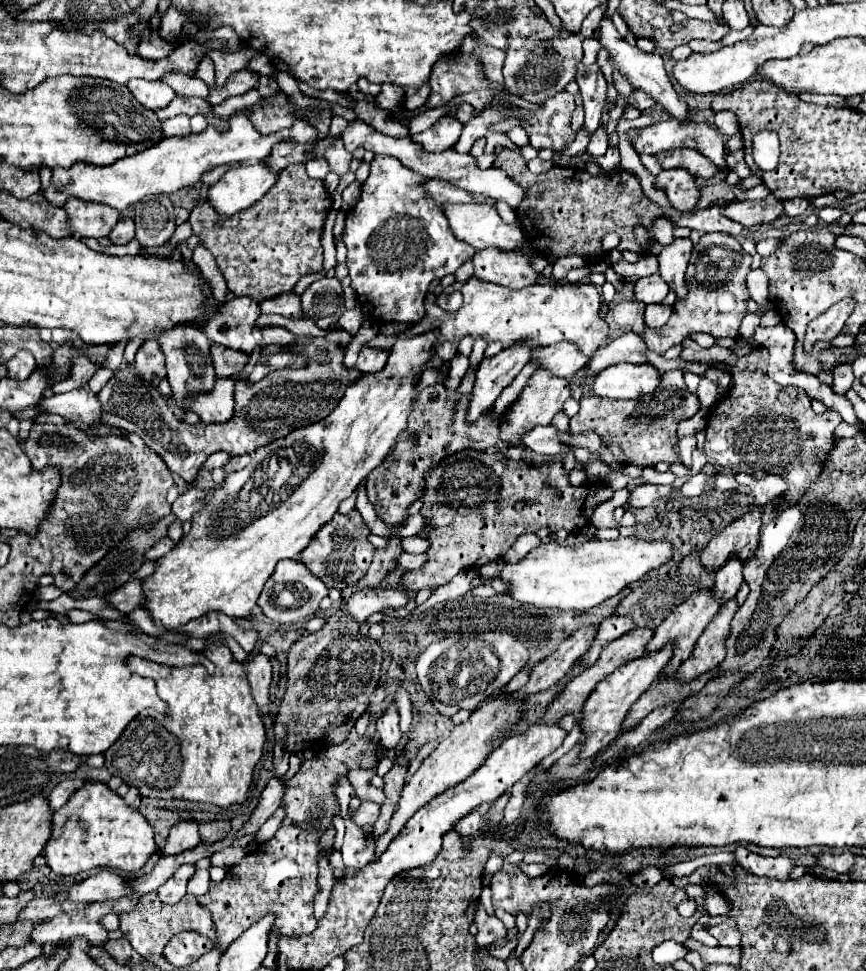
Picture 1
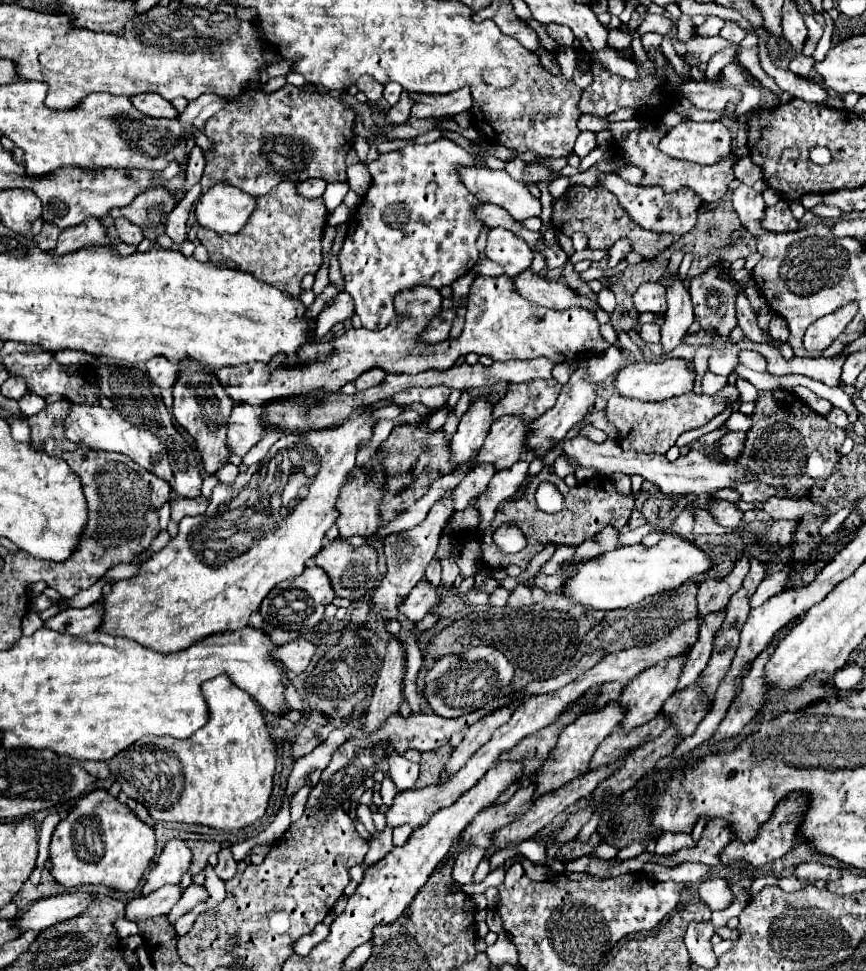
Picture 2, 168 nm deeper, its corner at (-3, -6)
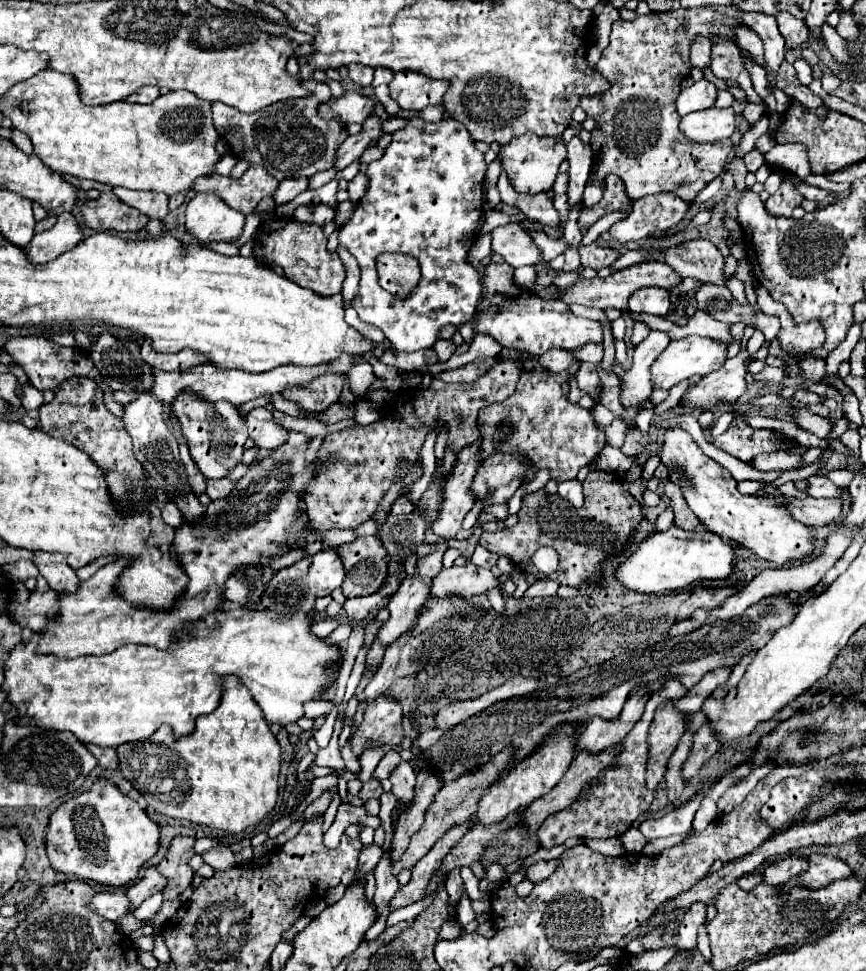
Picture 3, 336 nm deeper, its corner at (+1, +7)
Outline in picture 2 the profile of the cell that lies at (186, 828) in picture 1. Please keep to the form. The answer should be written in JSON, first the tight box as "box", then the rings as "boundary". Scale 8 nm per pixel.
{"box":[141,837,191,895],"boundary":[[[175,837],[175,839],[167,841],[159,859],[153,863],[153,867],[147,875],[141,895],[149,895],[149,893],[161,889],[163,885],[181,883],[181,877],[189,869],[189,863],[191,863],[191,851],[187,849],[183,839]]]}

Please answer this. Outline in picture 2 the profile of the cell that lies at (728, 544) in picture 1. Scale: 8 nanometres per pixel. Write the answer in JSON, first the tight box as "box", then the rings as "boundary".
{"box":[697,559,749,615],"boundary":[[[739,559],[735,569],[721,581],[703,581],[697,593],[697,611],[701,615],[715,613],[727,607],[731,595],[741,587],[745,575],[749,573],[749,559]]]}

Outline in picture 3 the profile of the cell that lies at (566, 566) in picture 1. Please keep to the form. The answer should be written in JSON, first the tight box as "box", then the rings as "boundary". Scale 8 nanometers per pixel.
{"box":[615,524,733,592],"boundary":[[[673,524],[665,532],[655,532],[637,544],[637,550],[615,568],[615,578],[631,592],[681,590],[701,580],[723,580],[731,574],[733,542],[711,532],[689,532]]]}

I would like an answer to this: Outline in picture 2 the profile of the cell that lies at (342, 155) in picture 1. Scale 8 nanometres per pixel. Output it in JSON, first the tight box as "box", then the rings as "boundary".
{"box":[201,83,355,197],"boundary":[[[289,83],[269,95],[255,91],[237,103],[227,103],[227,107],[223,107],[217,115],[213,115],[205,125],[205,135],[213,141],[215,149],[209,157],[205,157],[207,165],[201,177],[201,187],[203,191],[209,191],[219,181],[227,181],[229,185],[253,197],[259,197],[259,195],[269,193],[269,189],[273,189],[281,181],[301,183],[311,177],[325,179],[327,183],[345,181],[347,179],[345,157],[355,137],[353,119],[355,119],[355,113],[341,99],[333,99],[329,95],[319,95],[319,93],[309,93],[303,87],[295,87]]]}

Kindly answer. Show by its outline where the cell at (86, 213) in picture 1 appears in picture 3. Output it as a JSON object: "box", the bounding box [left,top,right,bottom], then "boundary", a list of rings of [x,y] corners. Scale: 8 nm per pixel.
{"box":[27,214,83,264],"boundary":[[[61,214],[61,218],[57,218],[57,224],[51,230],[33,236],[33,240],[29,242],[27,254],[33,262],[45,264],[55,260],[63,252],[71,250],[73,246],[77,246],[77,242],[81,240],[83,240],[83,230],[77,224],[75,216]]]}

